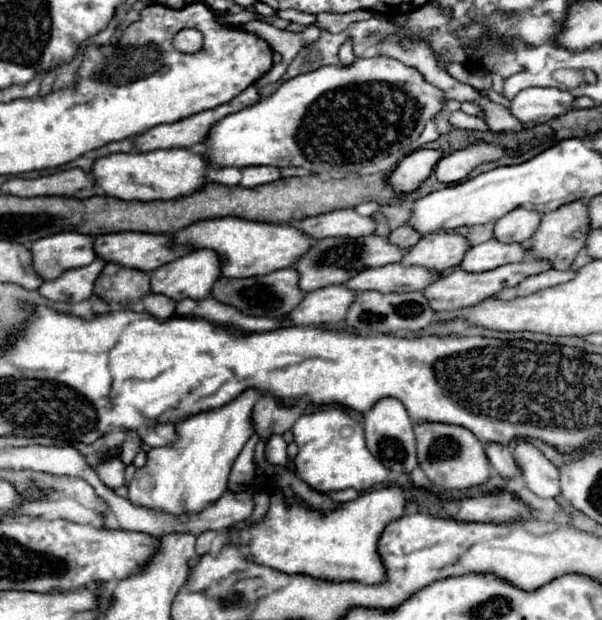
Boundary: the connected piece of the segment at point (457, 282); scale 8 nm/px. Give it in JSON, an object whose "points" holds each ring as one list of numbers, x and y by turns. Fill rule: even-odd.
{"points":[[523,260,517,264,505,264,503,268,495,268,491,272,481,272,481,274,473,274,473,272,465,272,461,268,455,268,453,272,449,272,447,276,441,276,439,280,435,280,433,284,429,284,423,290,423,296,427,296,431,308,435,312,445,312,445,310,455,310,455,308,465,308,471,304,477,304,497,292,501,292,503,288,511,288,515,284,519,284,521,280,525,280,527,276,539,274,543,270,549,270,551,264,549,262,537,262,537,260]]}

